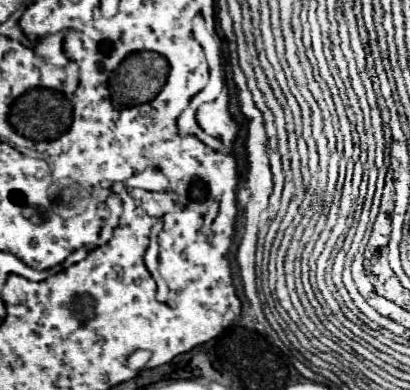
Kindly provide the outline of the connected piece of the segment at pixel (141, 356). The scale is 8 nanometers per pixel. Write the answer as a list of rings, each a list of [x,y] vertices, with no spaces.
[[[137,350],[129,357],[129,367],[137,372],[145,369],[145,363],[150,359],[150,354],[148,350]]]

